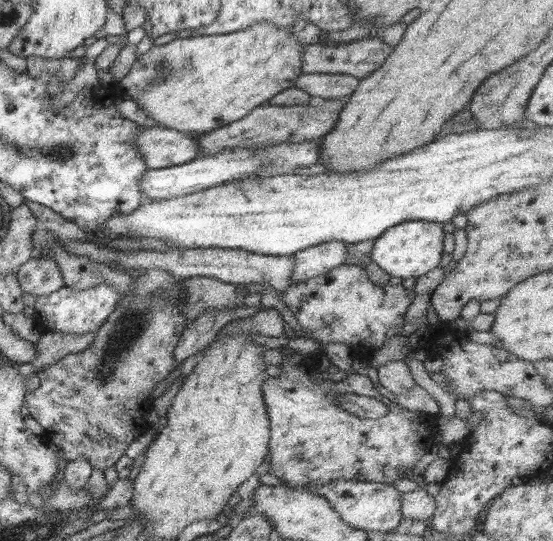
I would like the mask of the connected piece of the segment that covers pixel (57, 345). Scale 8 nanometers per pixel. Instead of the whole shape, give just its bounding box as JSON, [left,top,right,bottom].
[31,330,95,374]

